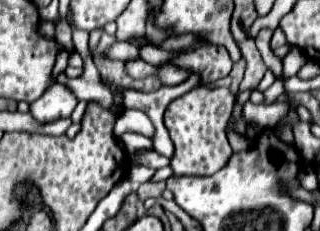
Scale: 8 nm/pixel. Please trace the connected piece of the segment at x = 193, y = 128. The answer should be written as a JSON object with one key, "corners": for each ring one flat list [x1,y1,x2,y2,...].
{"corners":[[197,86,191,92,175,98,165,110,165,128,173,140,175,152,171,158,171,168,175,176,211,176,221,170,227,162,231,146,227,142,225,130,229,116,233,112,235,96,227,88,205,88]]}

